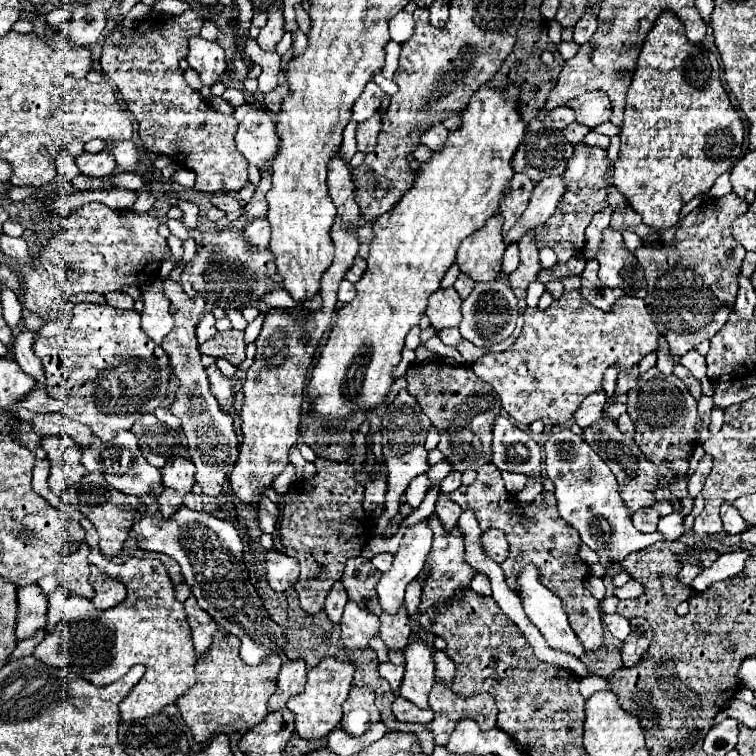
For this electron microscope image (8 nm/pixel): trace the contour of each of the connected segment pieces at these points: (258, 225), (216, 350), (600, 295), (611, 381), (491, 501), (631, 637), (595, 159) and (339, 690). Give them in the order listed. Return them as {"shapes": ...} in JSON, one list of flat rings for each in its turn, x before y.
{"shapes":[[[264,218,254,220,252,224,246,226,244,236,246,236,246,242,248,242,248,246,252,250,266,250,268,248,268,242,270,242,268,220,264,220]],[[228,330,228,332,216,332,214,338,206,340,200,346,202,354,208,356,222,356,230,360,234,366,244,362,244,352,246,352,246,342,244,342,244,332,240,330]],[[588,260,586,268,582,272,582,288,580,294,584,294,584,300,592,302,594,306,598,306,600,310,612,310,616,298,622,298,624,292,620,288,606,288,596,274,598,262,596,260]],[[610,366,610,368,606,370,606,374,604,374,602,388,604,388,604,392,608,394,608,398,614,396,614,390,616,390,616,376,618,376,618,372,620,372,618,366]],[[482,466,477,471,476,480,470,485,461,485,457,490,448,494,448,498,462,506,464,510,470,508,476,512,476,520,480,522,482,530,498,528,506,532,506,540,510,544,510,554,502,562,502,570,506,576,508,586,514,590,514,580,522,564,532,562,538,568,540,582,550,588,564,604,568,614,568,622,576,632,578,640,582,642,586,652,596,652,604,642,602,630,602,610,600,602,582,586,582,580,588,574,588,566,578,558,578,548,582,544,580,534,566,524,558,510,556,510,556,496,554,492,540,492,532,504,520,506,516,498,506,492,501,471,496,466]],[[632,618,630,626,632,626,632,632,628,634,622,646,622,662,626,668,636,666,636,662,640,662,640,658,644,656,644,650,648,650,652,642,650,624,644,618]],[[578,144,574,146,574,154,568,160,566,172,562,174,566,182,564,198,560,200,560,206,556,208,554,216,546,224,534,230,534,242,536,248,552,248,558,256,558,262,566,262,572,256,580,254,584,248,584,230,590,224,592,216,596,212,602,212,608,206,608,152,604,148]],[[326,658,308,672,308,682,304,692,294,696,286,704,296,716,296,732,300,738,322,740,340,724,342,704,352,690,352,678,354,678,354,666,350,662,340,662,336,658]]]}

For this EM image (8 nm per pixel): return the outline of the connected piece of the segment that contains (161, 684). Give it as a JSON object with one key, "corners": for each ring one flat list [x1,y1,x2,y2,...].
{"corners":[[90,546,90,550,90,562,100,570,108,570,110,578,120,580,126,586,128,596,118,606,102,612,98,612,90,600,76,598,76,602,84,602,82,608,78,604,78,620,56,624,56,628,36,646,34,656,48,666,70,670,96,686,116,682,132,666,142,664,146,666,146,674,128,698,120,702,120,715,126,722,154,716,164,706,174,704,196,682,194,666,198,658,192,646,192,632,184,606,174,598,174,586,160,560,128,558,126,562,116,564,106,560,96,546]]}

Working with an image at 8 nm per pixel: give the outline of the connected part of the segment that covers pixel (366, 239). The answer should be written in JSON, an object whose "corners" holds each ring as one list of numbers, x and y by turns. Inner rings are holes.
{"corners":[[366,222,360,230,358,230,358,240,360,240,360,250,358,250,358,256,366,258,368,256,368,246,372,242,372,224]]}

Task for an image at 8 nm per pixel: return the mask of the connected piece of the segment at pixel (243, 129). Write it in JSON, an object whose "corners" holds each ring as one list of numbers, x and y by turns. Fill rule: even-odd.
{"corners":[[244,102,244,106,234,108,232,116,238,120,236,146,244,158,256,168,272,168,272,160,280,150,280,136,266,110]]}

